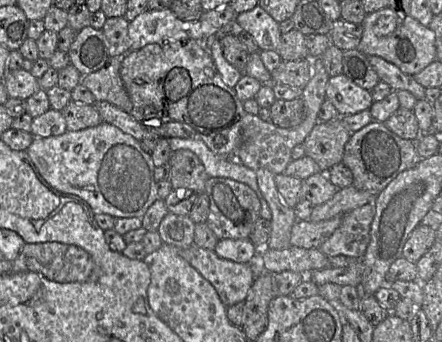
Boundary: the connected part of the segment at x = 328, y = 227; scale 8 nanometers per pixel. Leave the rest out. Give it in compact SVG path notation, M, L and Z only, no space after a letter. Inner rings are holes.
M334 216L320 222L297 220L291 230L290 246L319 249L339 227L340 223L341 216Z

